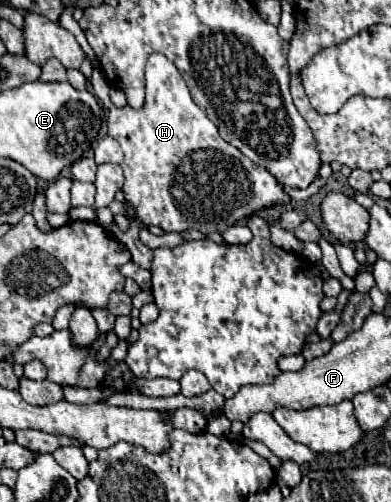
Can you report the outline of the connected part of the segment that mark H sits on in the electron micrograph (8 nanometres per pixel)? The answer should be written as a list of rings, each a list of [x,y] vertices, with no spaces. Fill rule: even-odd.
[[[155,52],[147,58],[145,106],[141,110],[133,110],[131,106],[115,108],[105,92],[95,90],[95,94],[105,102],[109,136],[119,142],[125,154],[125,160],[121,164],[125,172],[125,200],[135,206],[137,216],[147,226],[155,224],[165,232],[181,232],[187,228],[195,228],[199,232],[223,232],[259,208],[289,202],[289,196],[279,188],[271,172],[267,172],[263,166],[257,166],[253,160],[243,156],[235,146],[219,136],[215,124],[193,102],[181,72],[175,68],[175,64],[171,64],[171,60],[167,60],[167,56]]]

